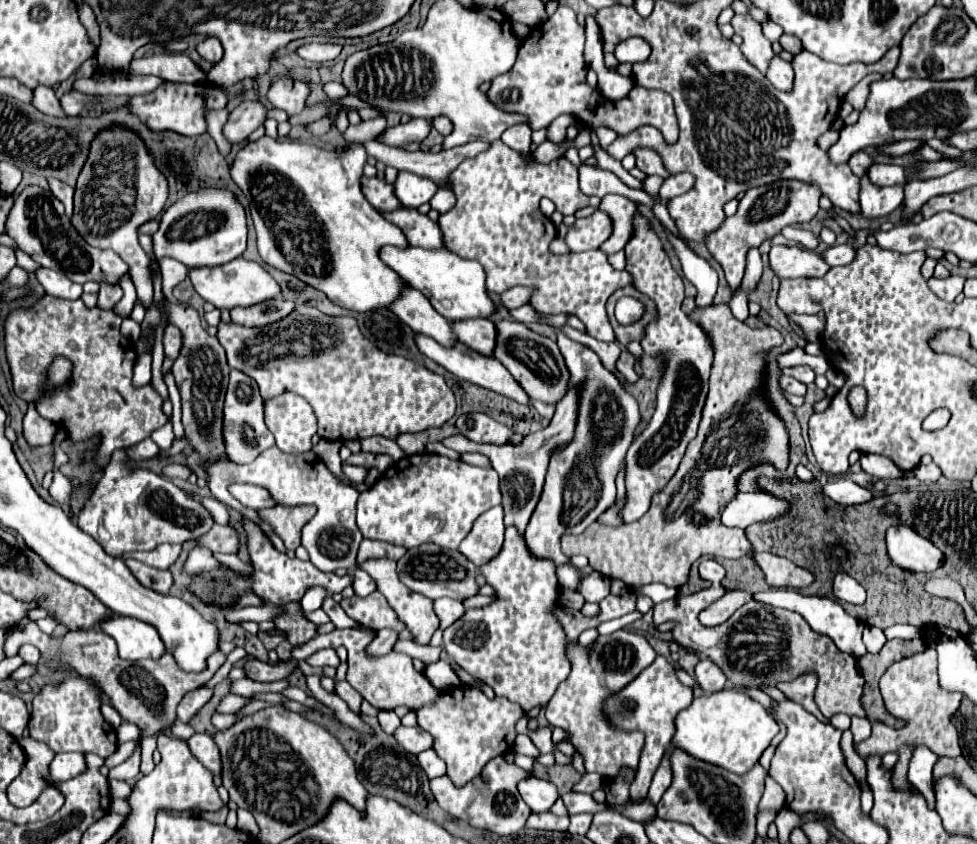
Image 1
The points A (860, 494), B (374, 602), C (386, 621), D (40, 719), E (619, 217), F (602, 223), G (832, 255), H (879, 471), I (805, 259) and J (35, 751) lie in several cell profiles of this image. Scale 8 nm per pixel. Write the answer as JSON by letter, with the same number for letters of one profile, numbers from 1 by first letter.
{"A":1,"B":2,"C":2,"D":3,"E":4,"F":5,"G":6,"H":7,"I":8,"J":9}

